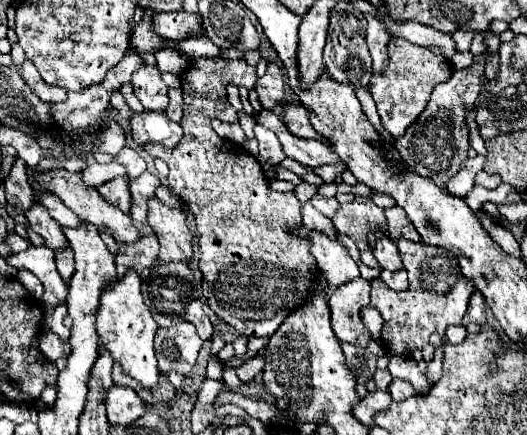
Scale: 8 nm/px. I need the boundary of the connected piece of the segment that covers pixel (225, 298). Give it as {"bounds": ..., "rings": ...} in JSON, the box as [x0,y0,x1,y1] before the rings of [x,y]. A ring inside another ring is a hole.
{"bounds":[143,58,319,336],"rings":[[[197,58],[195,64],[183,72],[181,80],[185,100],[181,118],[181,126],[185,130],[183,140],[173,150],[163,148],[161,144],[147,144],[143,149],[169,166],[169,188],[179,194],[179,198],[183,198],[195,216],[201,248],[199,270],[203,272],[201,290],[209,302],[209,308],[243,336],[271,336],[283,324],[287,314],[301,306],[301,302],[309,296],[313,284],[317,282],[313,278],[319,278],[313,276],[313,272],[319,272],[319,268],[307,248],[307,242],[295,240],[291,232],[287,232],[293,222],[301,222],[301,204],[295,194],[273,192],[269,182],[265,182],[261,164],[251,154],[241,150],[239,144],[219,138],[211,128],[213,118],[221,122],[239,122],[237,111],[227,102],[227,84],[241,84],[241,88],[251,90],[257,80],[255,68],[245,60]]]}

